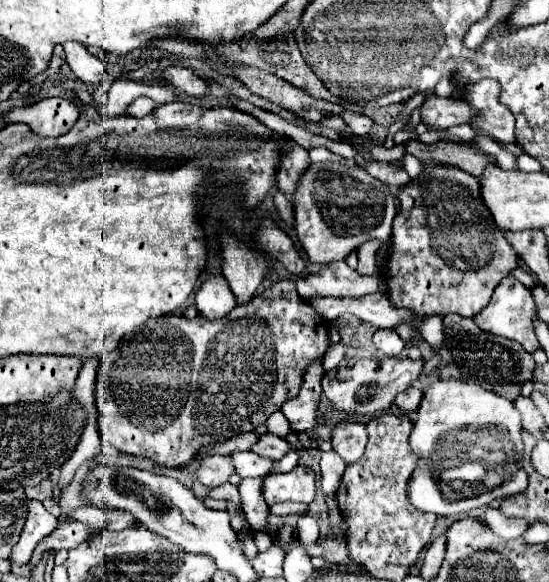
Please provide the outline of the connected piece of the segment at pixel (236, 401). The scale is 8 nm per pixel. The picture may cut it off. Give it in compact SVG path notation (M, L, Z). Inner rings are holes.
M292 279L274 283L248 303L238 303L222 319L200 323L208 325L208 337L204 337L204 327L200 329L198 323L184 315L148 319L140 329L124 335L114 351L102 357L96 385L100 435L112 447L128 455L148 457L164 467L182 467L198 455L202 445L252 431L256 425L266 423L284 401L300 393L302 373L310 361L328 351L328 321L298 297Z

